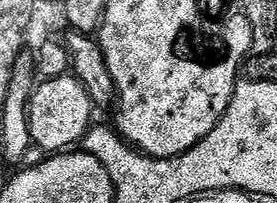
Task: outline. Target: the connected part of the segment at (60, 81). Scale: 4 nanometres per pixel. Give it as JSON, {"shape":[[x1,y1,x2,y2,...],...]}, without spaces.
{"shape":[[64,75,52,81,40,80,31,92,27,104,28,133,34,148,48,149,54,155,72,148,71,140,82,139,93,125,91,109,93,102,86,87,73,75]]}

